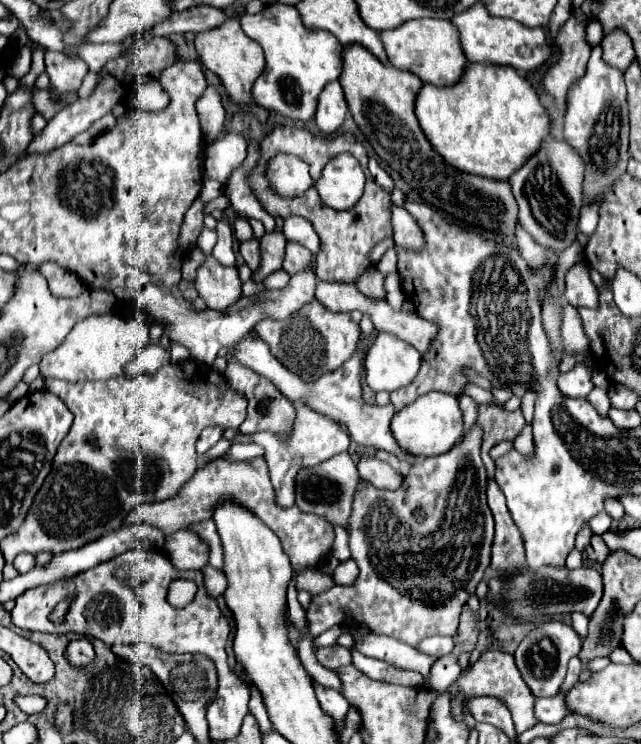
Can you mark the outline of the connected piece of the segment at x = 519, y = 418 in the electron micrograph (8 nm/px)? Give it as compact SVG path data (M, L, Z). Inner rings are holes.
M481 406L477 424L483 428L483 446L481 446L481 458L487 468L487 478L491 480L495 474L495 462L489 456L489 450L503 442L503 440L515 440L519 430L525 426L525 418L521 410L505 412L497 406Z

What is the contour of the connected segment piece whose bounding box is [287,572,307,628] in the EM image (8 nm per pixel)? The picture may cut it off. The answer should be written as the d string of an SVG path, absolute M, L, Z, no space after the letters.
M293 572L293 578L291 578L291 582L289 582L289 588L287 588L287 612L289 612L289 618L291 618L291 622L293 622L297 628L307 628L305 610L301 608L301 604L299 604L299 600L297 600L295 572Z

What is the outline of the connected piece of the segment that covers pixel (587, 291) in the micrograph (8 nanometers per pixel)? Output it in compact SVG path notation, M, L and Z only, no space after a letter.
M577 262L565 280L565 298L575 308L597 308L597 288L589 278L585 262Z

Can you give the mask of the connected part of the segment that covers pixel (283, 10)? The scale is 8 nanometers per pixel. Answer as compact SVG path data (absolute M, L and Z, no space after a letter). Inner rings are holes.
M273 2L257 14L245 14L241 18L241 28L247 36L261 44L265 54L265 68L251 90L253 102L287 118L309 122L315 116L319 92L325 84L337 80L343 70L343 46L329 32L307 30L297 8L281 2ZM289 92L293 96L291 102L287 100Z

